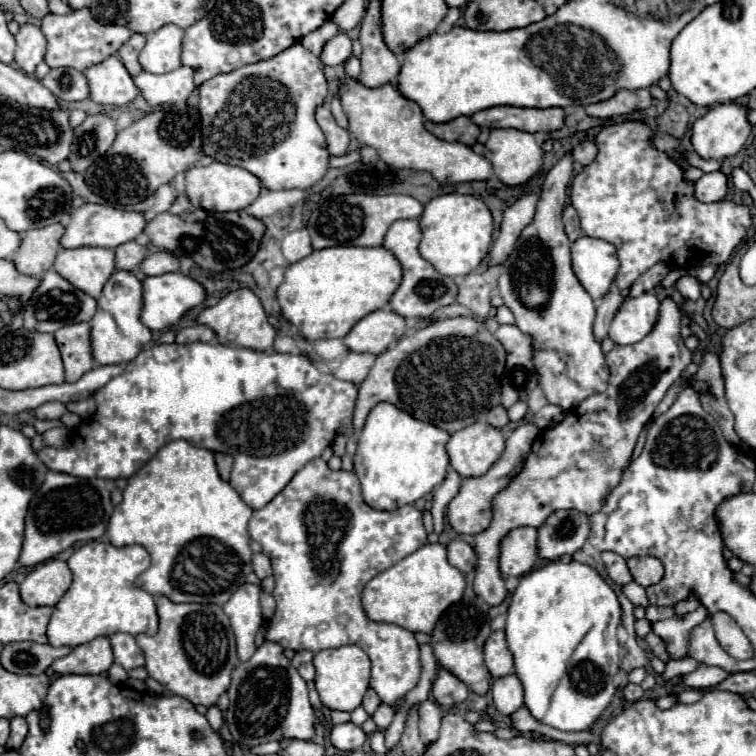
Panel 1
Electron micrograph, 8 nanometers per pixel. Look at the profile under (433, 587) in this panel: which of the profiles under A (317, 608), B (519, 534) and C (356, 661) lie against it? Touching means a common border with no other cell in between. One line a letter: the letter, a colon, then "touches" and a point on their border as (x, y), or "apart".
A: touches (375, 576)
B: apart
C: apart

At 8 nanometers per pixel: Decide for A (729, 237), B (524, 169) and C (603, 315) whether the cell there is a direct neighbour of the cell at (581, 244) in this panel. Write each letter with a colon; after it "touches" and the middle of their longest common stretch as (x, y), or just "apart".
A: touches (615, 248)
B: apart
C: touches (605, 295)

